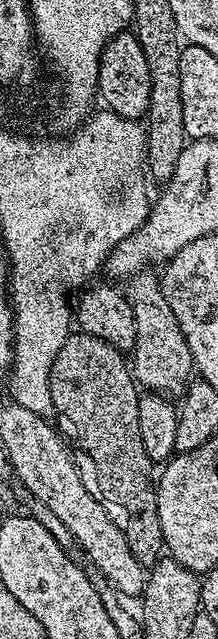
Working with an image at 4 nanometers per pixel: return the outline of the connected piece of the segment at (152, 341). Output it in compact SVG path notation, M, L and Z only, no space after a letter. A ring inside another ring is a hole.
M149 273L134 277L127 286L131 312L135 312L135 344L131 351L131 369L138 387L154 394L180 396L185 393L195 370L191 348L187 348L179 320L175 320L175 312L171 312L167 296L163 296L160 277L156 273Z

